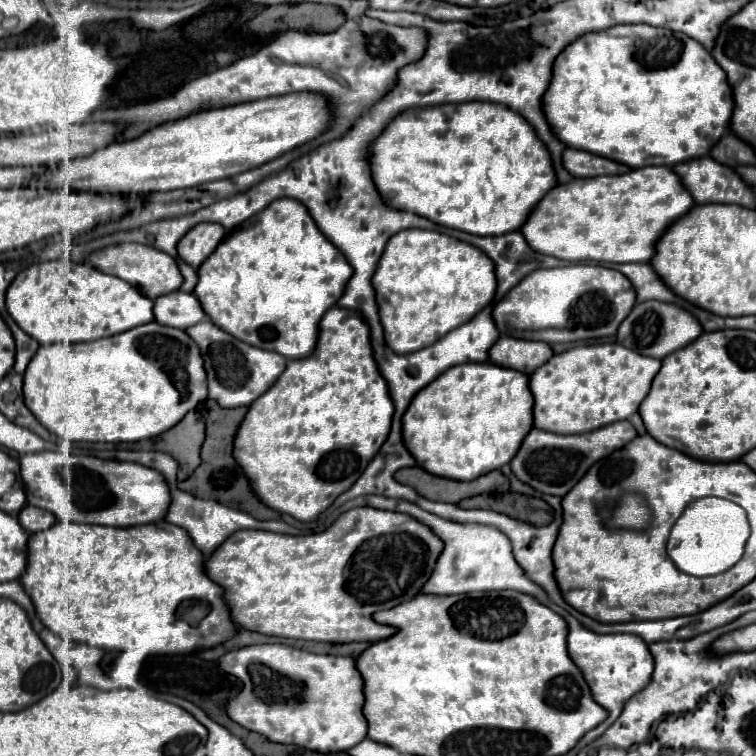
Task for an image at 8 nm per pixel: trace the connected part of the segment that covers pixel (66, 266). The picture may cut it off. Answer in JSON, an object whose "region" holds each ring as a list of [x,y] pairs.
{"region":[[[44,261],[36,263],[16,275],[12,285],[6,291],[6,309],[12,319],[18,323],[22,331],[34,337],[40,345],[46,343],[80,343],[80,341],[96,341],[102,337],[110,337],[122,331],[128,331],[136,325],[144,325],[154,321],[154,301],[144,297],[136,287],[126,281],[106,275],[92,267],[90,263],[72,263],[72,261]]]}

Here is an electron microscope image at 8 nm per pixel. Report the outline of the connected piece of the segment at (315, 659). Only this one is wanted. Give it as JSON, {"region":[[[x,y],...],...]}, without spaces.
{"region":[[[259,644],[242,647],[218,659],[218,667],[242,681],[242,691],[228,703],[228,715],[242,727],[256,731],[276,743],[294,743],[298,747],[336,753],[348,751],[352,745],[366,739],[368,723],[362,713],[364,683],[352,657],[316,655],[283,644]]]}

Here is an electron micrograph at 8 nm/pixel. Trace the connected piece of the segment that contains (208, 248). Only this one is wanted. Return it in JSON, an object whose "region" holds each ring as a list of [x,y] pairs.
{"region":[[[200,223],[180,239],[178,255],[188,265],[198,269],[208,259],[208,255],[214,253],[216,245],[224,239],[224,233],[226,231],[216,223]]]}

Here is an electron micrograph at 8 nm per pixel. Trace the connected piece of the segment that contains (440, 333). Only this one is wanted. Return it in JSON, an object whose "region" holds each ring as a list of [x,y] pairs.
{"region":[[[404,229],[390,237],[378,269],[372,277],[376,289],[376,301],[380,307],[380,321],[384,327],[384,339],[396,353],[412,353],[428,347],[444,337],[448,331],[468,323],[480,309],[492,303],[496,293],[496,273],[492,261],[470,243],[440,235],[426,229]]]}

